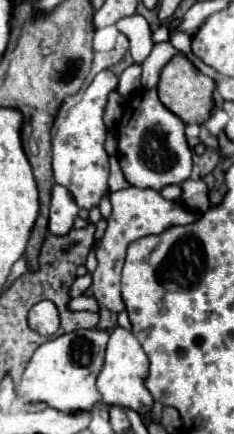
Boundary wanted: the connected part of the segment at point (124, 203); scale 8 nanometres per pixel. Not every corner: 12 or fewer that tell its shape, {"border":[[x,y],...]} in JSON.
{"border":[[121,189],[97,247],[93,297],[121,313],[129,243],[197,221],[183,201]]}

